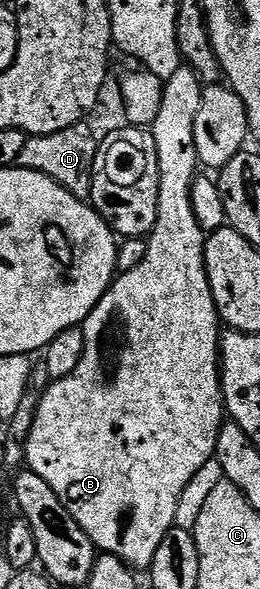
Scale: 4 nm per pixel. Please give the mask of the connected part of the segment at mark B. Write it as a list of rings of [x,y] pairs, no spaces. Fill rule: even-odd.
[[[183,68],[176,72],[176,76],[165,79],[160,100],[160,116],[156,116],[152,131],[156,140],[156,155],[159,157],[159,207],[156,211],[154,229],[148,235],[146,247],[148,256],[137,268],[127,274],[119,273],[110,283],[110,289],[96,304],[96,308],[86,317],[80,329],[84,332],[86,347],[80,364],[76,364],[76,372],[68,376],[51,381],[47,390],[41,391],[38,400],[38,411],[35,414],[35,423],[32,424],[31,434],[25,445],[25,465],[68,508],[72,520],[80,524],[80,528],[92,540],[92,544],[104,554],[111,554],[135,572],[149,571],[152,560],[156,556],[156,548],[160,548],[160,540],[168,536],[168,532],[175,529],[176,508],[180,503],[181,493],[188,487],[196,472],[204,464],[215,457],[217,437],[220,436],[224,423],[224,403],[222,401],[222,375],[220,373],[220,355],[218,353],[218,340],[220,337],[220,319],[218,309],[212,296],[210,281],[206,275],[206,251],[207,235],[200,228],[196,220],[196,212],[192,212],[192,188],[194,179],[199,177],[200,163],[196,144],[194,143],[194,129],[196,128],[196,112],[200,112],[200,100],[204,83],[195,70]]]

